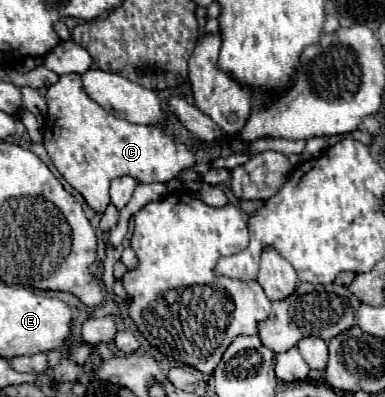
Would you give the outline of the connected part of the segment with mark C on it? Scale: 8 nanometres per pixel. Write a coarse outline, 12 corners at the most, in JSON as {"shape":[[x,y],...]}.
{"shape":[[48,87],[44,147],[104,213],[114,177],[166,183],[196,163],[162,127]]}

